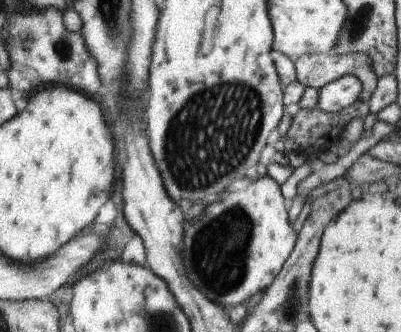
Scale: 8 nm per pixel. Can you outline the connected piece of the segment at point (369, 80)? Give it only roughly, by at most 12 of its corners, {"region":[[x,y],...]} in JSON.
{"region":[[309,53],[294,61],[296,81],[316,90],[343,75],[361,83],[366,103],[376,86],[363,53]]}

